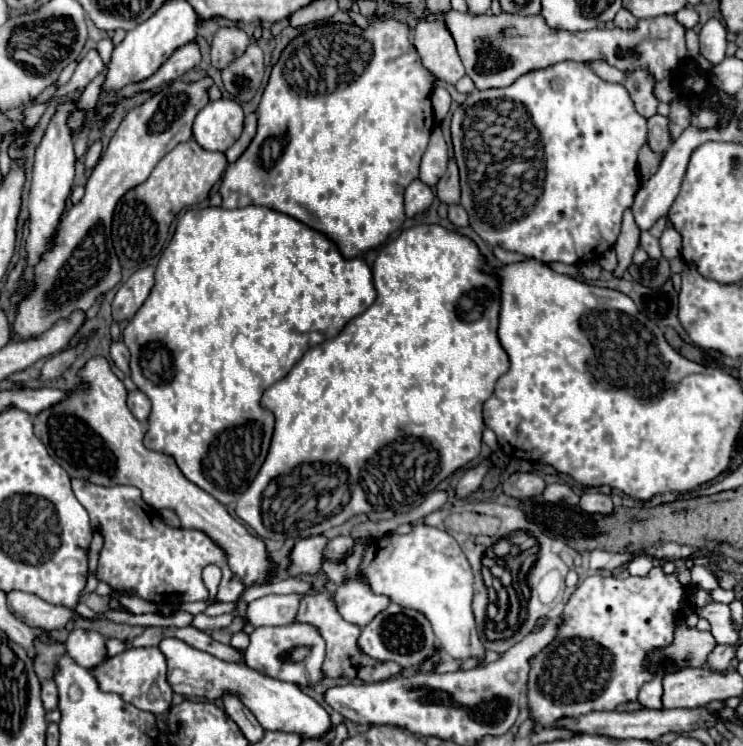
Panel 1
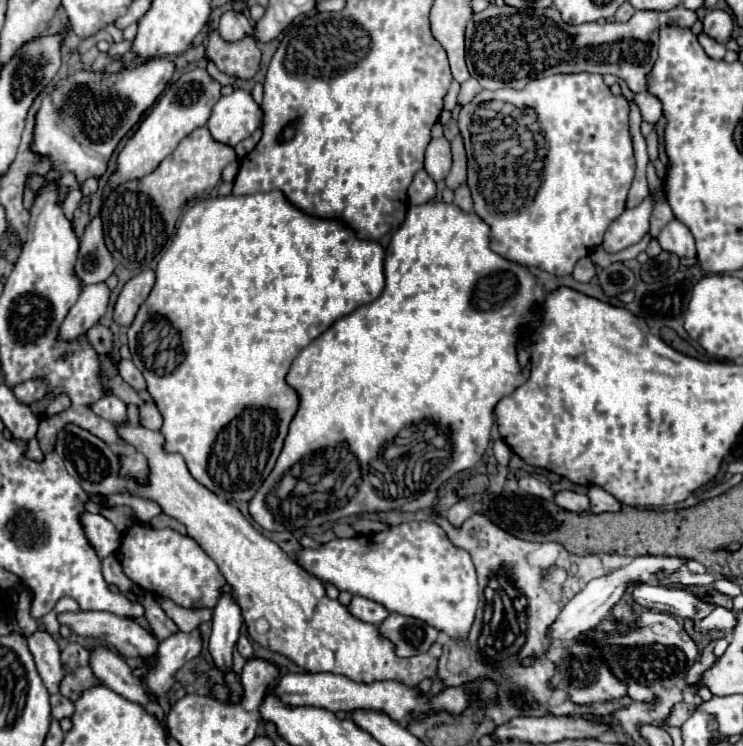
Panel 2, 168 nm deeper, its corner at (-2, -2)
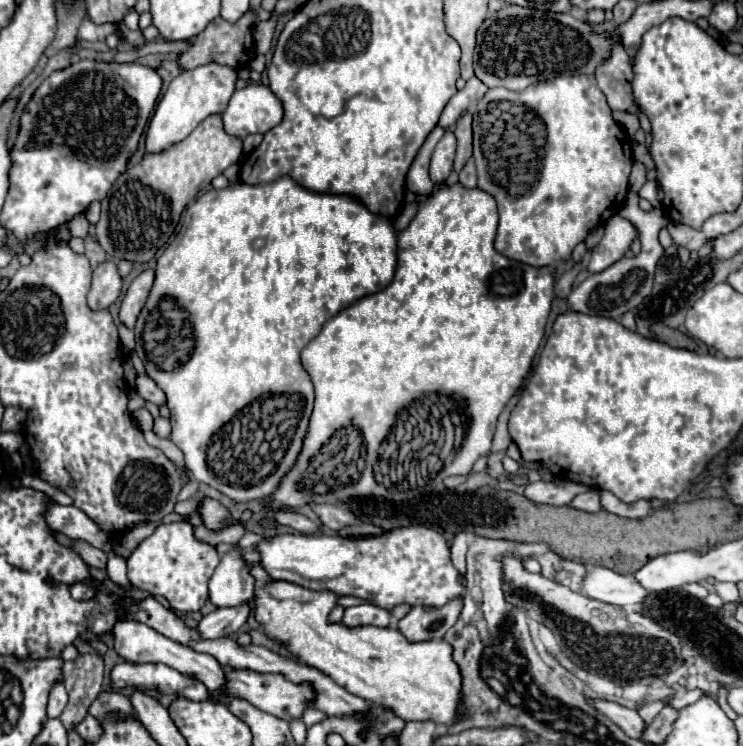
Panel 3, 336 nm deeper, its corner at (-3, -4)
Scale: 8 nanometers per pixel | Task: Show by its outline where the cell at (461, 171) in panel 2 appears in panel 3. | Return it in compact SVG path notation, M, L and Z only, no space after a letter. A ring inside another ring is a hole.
M468 112L456 122L454 134L456 134L456 140L458 140L454 170L460 172L466 164L466 160L470 160L470 156L472 156L472 116Z

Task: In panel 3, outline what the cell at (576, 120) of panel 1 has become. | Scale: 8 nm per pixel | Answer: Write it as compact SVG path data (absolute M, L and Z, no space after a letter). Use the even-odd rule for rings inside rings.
M562 76L562 78L532 84L530 88L522 92L510 92L506 88L492 88L484 94L484 98L476 106L472 130L474 130L474 162L476 162L476 172L478 172L478 188L494 196L498 204L500 220L498 220L498 234L494 240L494 248L510 260L518 260L518 262L524 262L536 268L550 266L556 262L570 262L572 250L580 242L584 242L590 230L602 224L608 218L608 214L612 216L612 210L616 214L618 210L614 208L614 202L624 202L628 194L628 178L632 170L632 146L630 146L626 132L612 120L612 110L606 104L606 94L598 88L594 76Z

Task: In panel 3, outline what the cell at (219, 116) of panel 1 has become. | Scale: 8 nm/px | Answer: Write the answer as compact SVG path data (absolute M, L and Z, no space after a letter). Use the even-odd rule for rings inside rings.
M250 84L234 92L222 120L226 134L246 138L248 134L268 132L280 124L282 114L282 102L270 92L268 86Z

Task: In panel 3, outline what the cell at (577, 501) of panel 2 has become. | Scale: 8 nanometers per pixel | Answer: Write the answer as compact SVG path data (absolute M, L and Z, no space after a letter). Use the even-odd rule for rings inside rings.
M590 488L588 492L584 494L578 494L572 502L570 502L572 508L578 508L578 510L586 510L586 512L598 512L600 510L600 498L596 494L594 488Z

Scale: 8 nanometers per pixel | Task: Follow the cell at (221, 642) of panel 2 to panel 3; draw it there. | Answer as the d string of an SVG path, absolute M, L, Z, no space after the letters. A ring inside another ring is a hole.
M232 548L222 556L210 578L210 602L216 608L238 608L254 598L254 578L242 562L242 550Z

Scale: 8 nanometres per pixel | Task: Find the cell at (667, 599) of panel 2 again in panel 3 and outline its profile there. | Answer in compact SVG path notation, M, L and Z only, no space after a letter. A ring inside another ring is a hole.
M588 566L588 576L584 578L582 592L594 600L602 600L614 606L640 606L650 594L632 576L622 576L608 568L592 570L592 566Z

